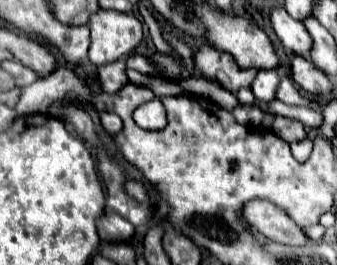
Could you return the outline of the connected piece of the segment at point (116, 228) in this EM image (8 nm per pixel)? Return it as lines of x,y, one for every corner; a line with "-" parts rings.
105,209
105,215
99,219
99,237
103,243
119,243
129,241
135,233
135,227
119,217
115,211

